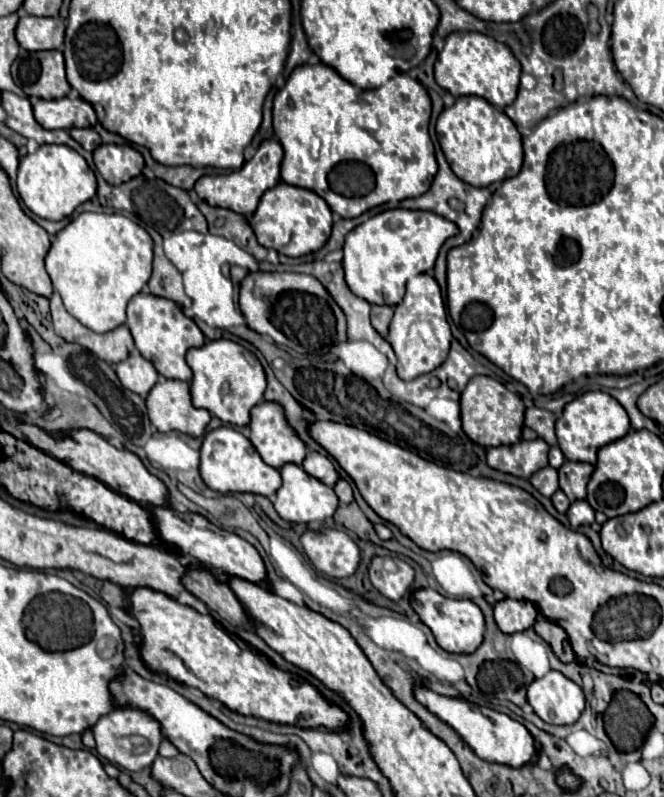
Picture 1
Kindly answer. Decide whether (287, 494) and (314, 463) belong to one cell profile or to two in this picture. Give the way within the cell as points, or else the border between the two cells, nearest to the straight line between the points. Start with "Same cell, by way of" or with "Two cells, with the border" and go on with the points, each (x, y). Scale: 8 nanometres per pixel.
Two cells, with the border (301, 465), (308, 475), (316, 477), (318, 481), (334, 488)

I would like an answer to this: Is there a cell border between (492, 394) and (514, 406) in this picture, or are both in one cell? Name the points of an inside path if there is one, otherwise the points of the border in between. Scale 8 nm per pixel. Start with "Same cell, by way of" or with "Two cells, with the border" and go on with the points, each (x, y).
Same cell, by way of (501, 410)

